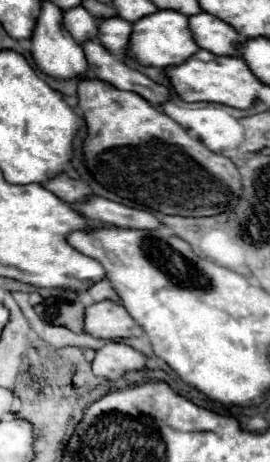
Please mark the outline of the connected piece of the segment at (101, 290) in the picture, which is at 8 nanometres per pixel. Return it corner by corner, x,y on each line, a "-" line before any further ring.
106,279
90,285
90,289
86,289
90,293
90,297
94,301
102,301
102,299
112,299
112,301
118,301
118,295
114,293
114,289
110,287
110,283

